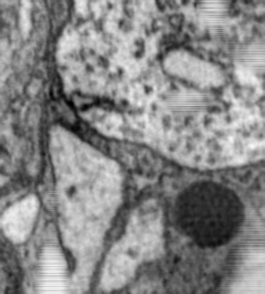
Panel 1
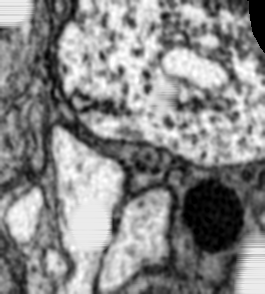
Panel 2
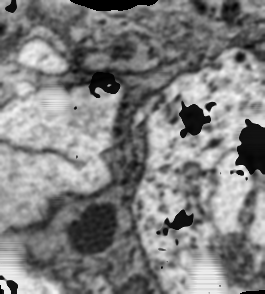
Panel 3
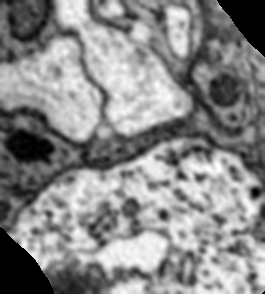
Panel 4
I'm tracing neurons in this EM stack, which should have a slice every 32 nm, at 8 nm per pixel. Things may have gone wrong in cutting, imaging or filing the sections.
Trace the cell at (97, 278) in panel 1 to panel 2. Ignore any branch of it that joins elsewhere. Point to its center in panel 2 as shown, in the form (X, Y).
(141, 243)

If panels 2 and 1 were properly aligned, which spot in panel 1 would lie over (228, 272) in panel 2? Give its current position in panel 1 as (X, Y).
(232, 261)

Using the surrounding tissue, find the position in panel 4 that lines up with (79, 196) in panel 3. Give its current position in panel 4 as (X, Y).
(48, 119)

